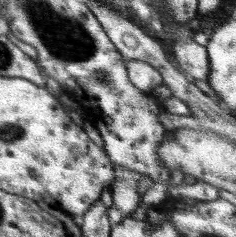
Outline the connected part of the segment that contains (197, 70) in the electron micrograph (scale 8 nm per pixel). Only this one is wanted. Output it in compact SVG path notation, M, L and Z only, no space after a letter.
M175 40L173 46L173 54L179 68L186 73L192 80L206 80L210 76L210 55L206 46L201 46L198 42L189 40Z

